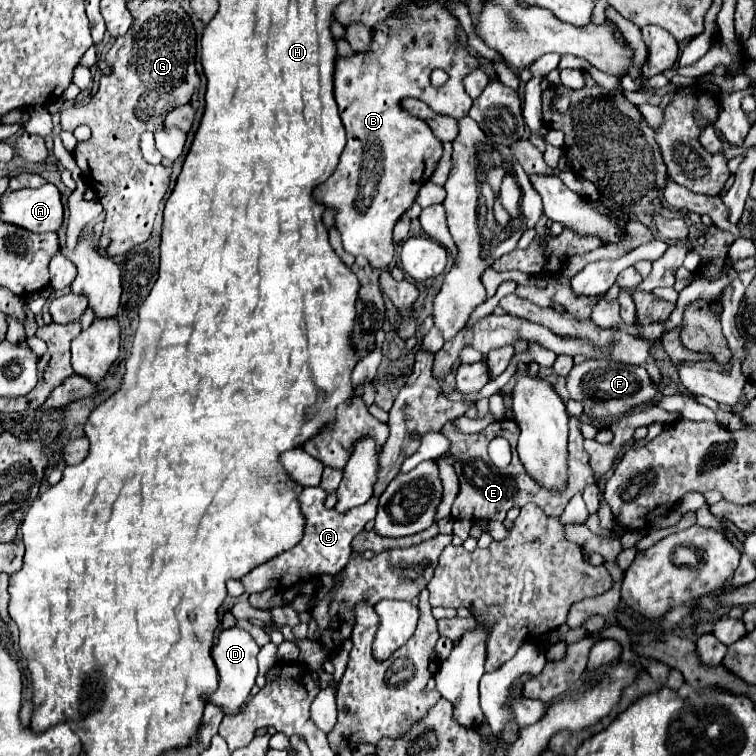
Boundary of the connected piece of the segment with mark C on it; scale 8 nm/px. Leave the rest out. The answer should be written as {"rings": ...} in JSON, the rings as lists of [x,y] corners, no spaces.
{"rings":[[[321,486],[303,488],[303,492],[299,494],[301,510],[303,510],[305,520],[307,520],[303,540],[297,546],[293,546],[293,550],[271,558],[269,562],[257,566],[247,576],[243,576],[241,582],[243,582],[247,594],[263,592],[267,588],[275,588],[277,592],[283,592],[283,590],[291,588],[291,584],[315,580],[321,574],[333,574],[335,576],[337,572],[341,572],[347,566],[347,562],[351,558],[351,540],[365,528],[365,524],[369,520],[375,518],[377,498],[371,498],[369,502],[365,502],[359,508],[349,510],[347,514],[339,514],[335,510],[325,508],[325,498],[327,498],[327,492]]]}

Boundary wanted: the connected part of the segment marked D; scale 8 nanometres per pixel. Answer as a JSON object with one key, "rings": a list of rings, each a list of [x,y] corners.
{"rings":[[[237,626],[223,630],[219,634],[217,642],[211,648],[211,656],[219,670],[219,686],[211,696],[207,696],[209,704],[219,706],[227,716],[235,716],[241,710],[257,678],[257,652],[259,652],[259,646],[255,644],[255,640]]]}

